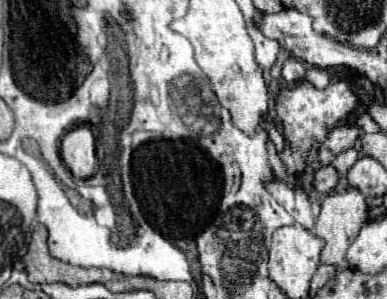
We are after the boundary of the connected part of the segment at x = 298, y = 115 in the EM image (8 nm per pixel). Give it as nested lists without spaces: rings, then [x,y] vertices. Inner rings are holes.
[[[302,80],[292,88],[280,88],[276,96],[276,114],[278,120],[282,120],[286,146],[282,152],[278,152],[278,156],[286,166],[286,172],[302,176],[306,172],[306,158],[314,144],[322,144],[334,126],[356,116],[358,104],[360,96],[350,80],[338,80],[334,84],[328,84],[324,90],[314,88],[308,80]]]

